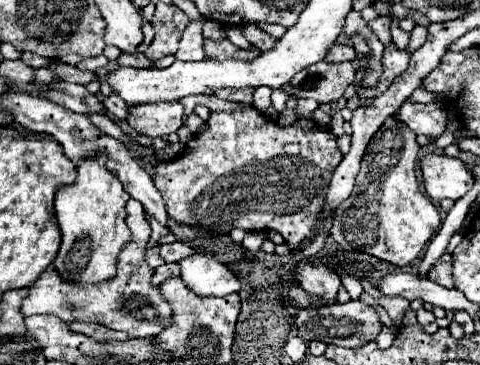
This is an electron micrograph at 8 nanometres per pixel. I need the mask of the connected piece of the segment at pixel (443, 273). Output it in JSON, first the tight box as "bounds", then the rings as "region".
{"bounds":[427,254,453,288],"region":[[[443,254],[433,266],[431,270],[427,272],[427,278],[441,284],[441,286],[447,286],[451,288],[453,286],[453,280],[449,280],[449,260],[451,260],[451,254]]]}

